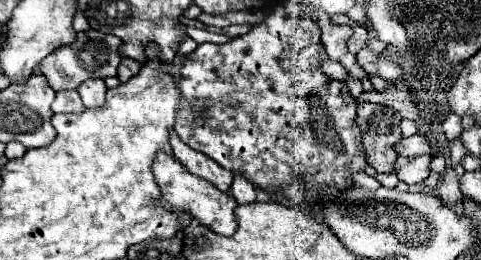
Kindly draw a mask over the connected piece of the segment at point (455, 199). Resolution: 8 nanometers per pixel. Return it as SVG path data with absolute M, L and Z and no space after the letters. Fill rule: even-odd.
M461 165L457 167L449 167L443 175L441 175L441 181L439 181L439 187L437 187L437 193L439 197L451 205L455 209L455 213L461 213L463 211L463 195L461 195L461 189L459 189L459 177L465 173L465 169Z

